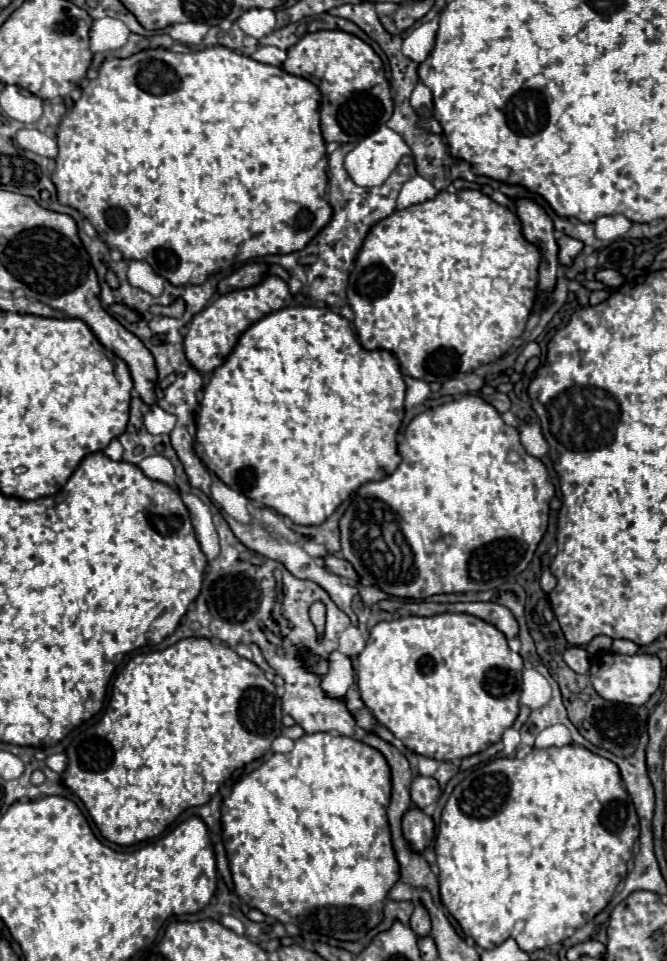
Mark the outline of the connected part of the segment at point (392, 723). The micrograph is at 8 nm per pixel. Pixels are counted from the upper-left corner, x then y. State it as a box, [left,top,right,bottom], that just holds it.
[356,612,522,762]

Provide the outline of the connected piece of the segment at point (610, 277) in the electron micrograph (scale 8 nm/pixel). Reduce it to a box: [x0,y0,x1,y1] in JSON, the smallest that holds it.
[596,269,624,286]

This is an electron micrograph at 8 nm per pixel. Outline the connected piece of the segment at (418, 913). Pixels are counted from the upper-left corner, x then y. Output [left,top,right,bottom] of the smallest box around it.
[410,904,430,938]

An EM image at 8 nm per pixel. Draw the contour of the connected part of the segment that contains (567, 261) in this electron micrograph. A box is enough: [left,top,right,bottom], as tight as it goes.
[558,236,584,268]

